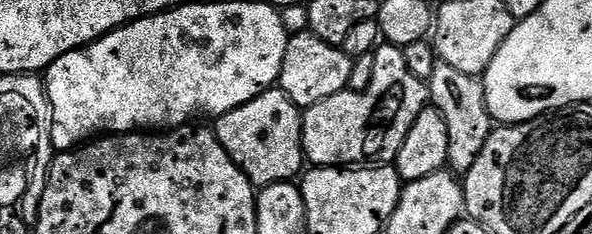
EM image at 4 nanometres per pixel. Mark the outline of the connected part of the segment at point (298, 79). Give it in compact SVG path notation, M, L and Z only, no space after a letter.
M305 30L300 35L288 38L285 61L281 61L278 90L287 94L289 101L293 101L293 105L297 105L300 109L312 107L348 90L352 62L342 47L329 45L321 41L321 37Z

